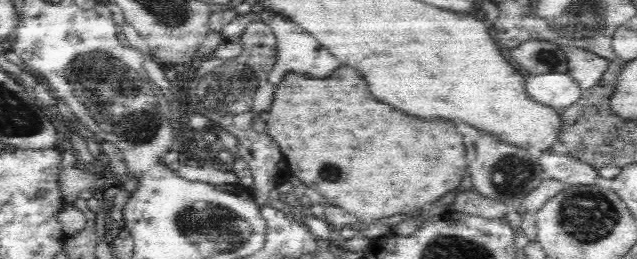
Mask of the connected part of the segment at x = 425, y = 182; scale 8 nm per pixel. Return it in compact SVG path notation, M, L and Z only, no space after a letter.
M345 65L323 79L293 71L285 73L277 85L265 123L267 137L277 143L291 175L307 185L307 189L317 189L329 207L341 207L365 219L383 219L421 209L451 189L461 187L459 183L467 171L463 139L449 119L419 119L373 99L365 79L353 67Z

